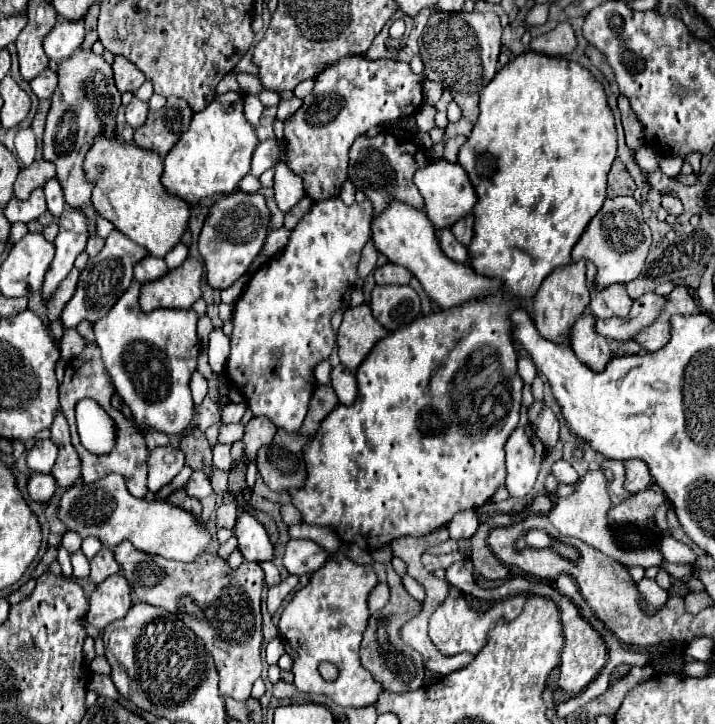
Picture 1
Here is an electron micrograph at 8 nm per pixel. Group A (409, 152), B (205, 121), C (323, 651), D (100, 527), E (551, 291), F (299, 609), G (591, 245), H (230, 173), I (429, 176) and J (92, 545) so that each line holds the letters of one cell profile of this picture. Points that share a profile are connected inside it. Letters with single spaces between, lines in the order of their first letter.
A
B H
C F
D
E
G
I
J

